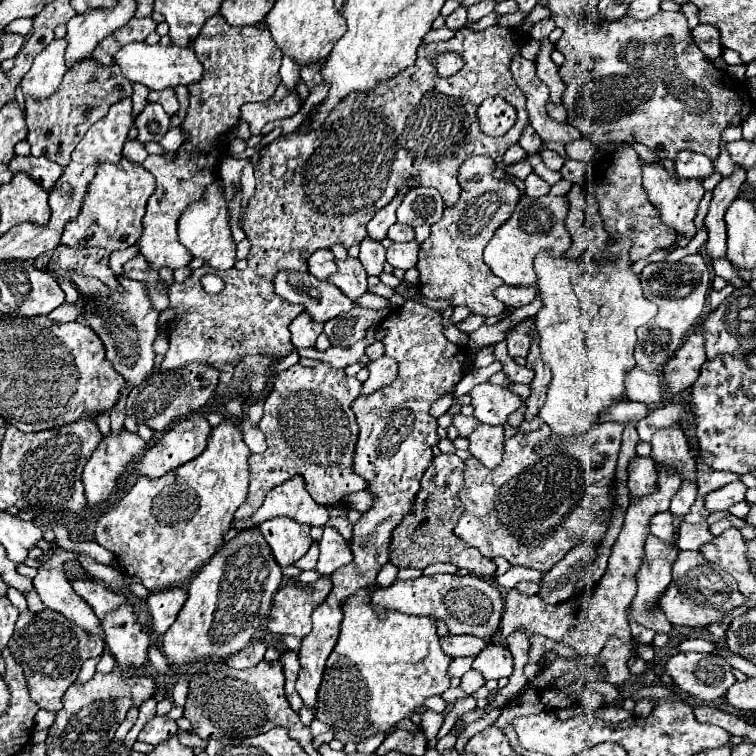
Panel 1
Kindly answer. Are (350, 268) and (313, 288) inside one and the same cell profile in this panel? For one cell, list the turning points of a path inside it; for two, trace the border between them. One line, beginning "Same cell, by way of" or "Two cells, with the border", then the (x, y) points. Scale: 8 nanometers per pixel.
Two cells, with the border (329, 280), (355, 303)

